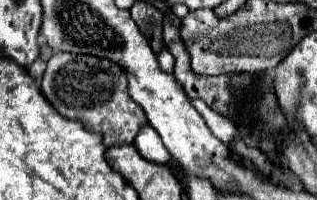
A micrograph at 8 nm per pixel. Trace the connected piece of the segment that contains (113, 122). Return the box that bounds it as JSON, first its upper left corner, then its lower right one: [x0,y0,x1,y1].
[39,53,147,145]

